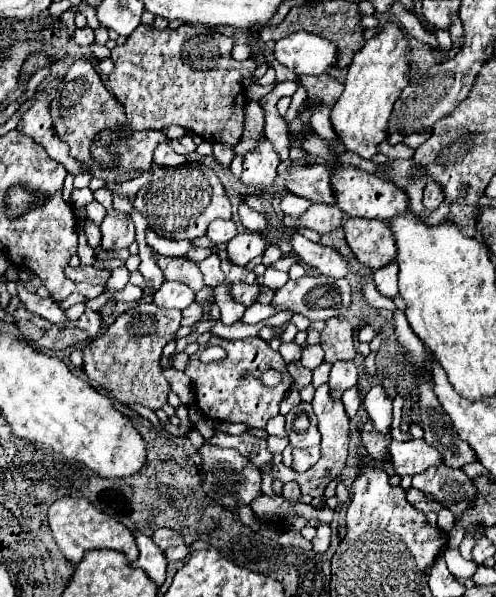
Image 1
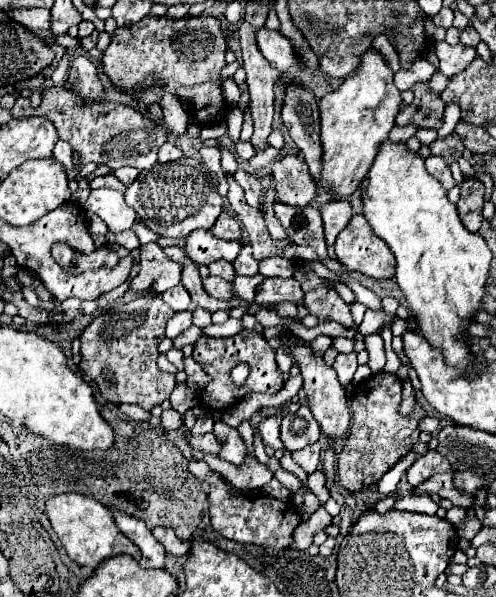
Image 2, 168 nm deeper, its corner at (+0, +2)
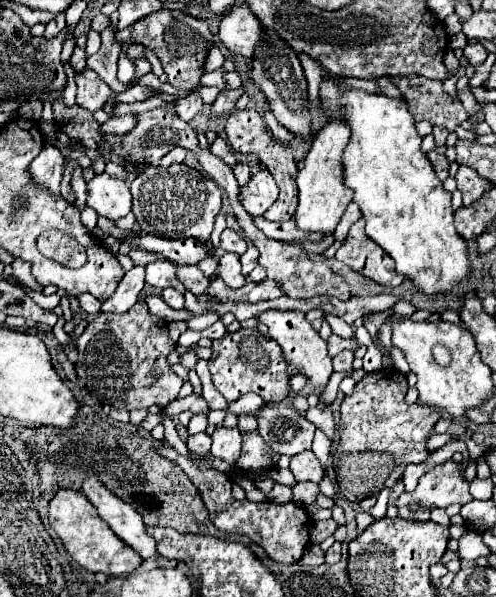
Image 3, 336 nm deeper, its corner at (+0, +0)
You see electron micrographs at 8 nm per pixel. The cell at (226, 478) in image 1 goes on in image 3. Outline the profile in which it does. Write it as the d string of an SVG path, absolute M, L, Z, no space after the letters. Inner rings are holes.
M217 428L213 432L213 446L211 446L211 454L233 464L239 454L241 454L241 434L237 428Z

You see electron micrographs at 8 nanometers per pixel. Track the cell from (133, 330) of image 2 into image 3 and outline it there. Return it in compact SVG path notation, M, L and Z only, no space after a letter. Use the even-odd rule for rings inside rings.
M137 302L123 314L99 312L99 316L87 324L77 340L79 358L75 362L75 372L99 402L123 410L149 408L153 404L163 408L177 398L183 386L183 378L179 378L167 362L175 346L177 344L169 338L167 322L153 316L143 302Z

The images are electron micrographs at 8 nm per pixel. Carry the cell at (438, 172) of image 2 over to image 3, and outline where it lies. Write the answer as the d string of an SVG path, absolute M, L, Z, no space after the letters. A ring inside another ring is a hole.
M435 148L429 150L427 156L429 156L429 162L431 162L433 168L435 168L437 178L439 178L441 182L445 182L447 176L449 176L449 160L447 160L447 156L445 156L443 152L437 152Z

